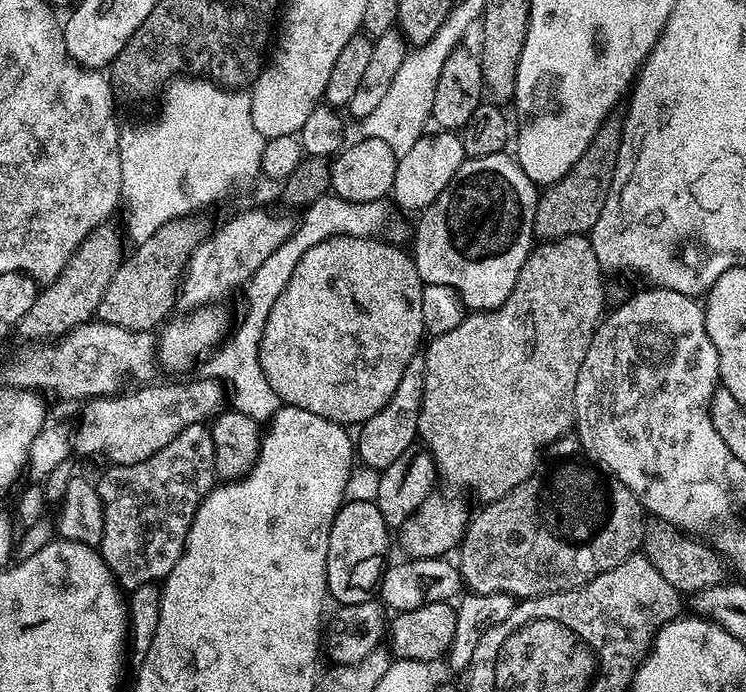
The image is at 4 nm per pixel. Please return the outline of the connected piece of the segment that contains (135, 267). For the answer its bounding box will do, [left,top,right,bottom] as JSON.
[95,219,190,332]

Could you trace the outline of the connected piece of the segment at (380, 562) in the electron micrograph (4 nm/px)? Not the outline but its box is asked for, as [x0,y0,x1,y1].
[326,501,390,605]

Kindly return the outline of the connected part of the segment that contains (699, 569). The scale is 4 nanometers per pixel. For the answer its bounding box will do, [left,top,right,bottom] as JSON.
[640,518,728,594]

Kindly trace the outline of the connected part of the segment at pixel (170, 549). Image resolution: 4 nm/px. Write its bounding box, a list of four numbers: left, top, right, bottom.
[98,424,218,590]

